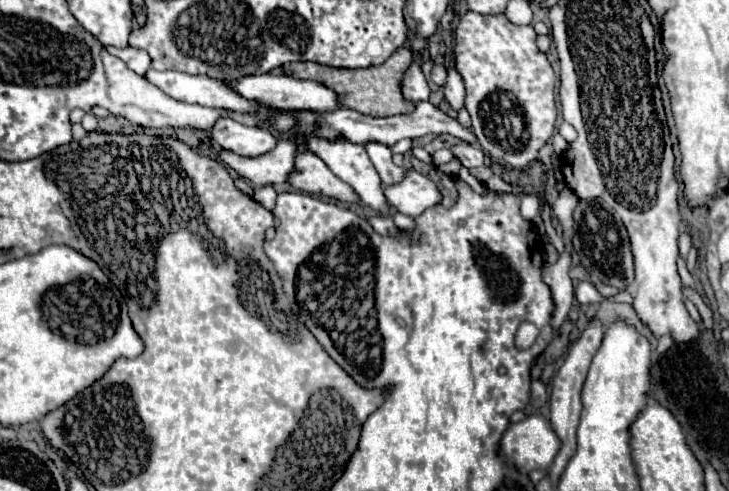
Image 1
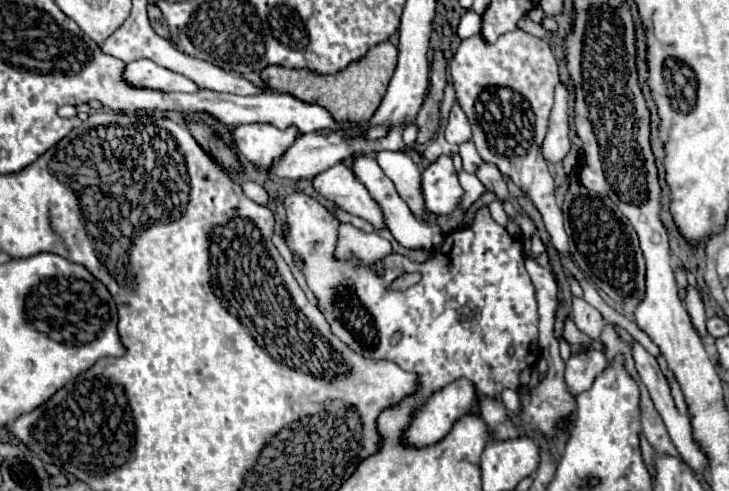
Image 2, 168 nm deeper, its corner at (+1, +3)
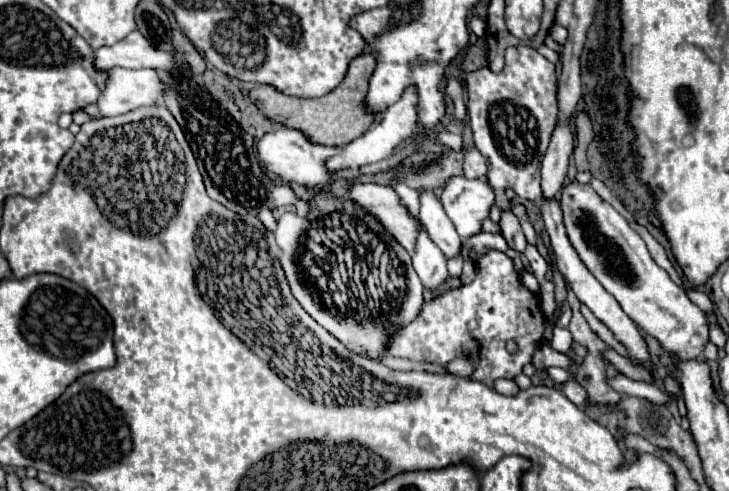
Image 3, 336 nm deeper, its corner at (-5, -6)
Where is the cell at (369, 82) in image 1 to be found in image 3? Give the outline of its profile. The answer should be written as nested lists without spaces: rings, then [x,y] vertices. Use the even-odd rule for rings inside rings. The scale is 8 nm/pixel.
[[[362,53],[356,59],[350,61],[346,77],[342,81],[342,85],[338,85],[334,91],[330,91],[324,97],[318,99],[298,99],[298,97],[288,97],[280,91],[276,91],[270,85],[258,85],[254,87],[250,99],[254,101],[254,105],[260,109],[260,113],[272,121],[272,123],[280,123],[284,127],[290,129],[298,129],[306,135],[308,141],[318,143],[318,145],[346,145],[352,139],[360,137],[362,133],[368,131],[368,127],[374,121],[374,115],[366,113],[364,109],[364,95],[368,91],[368,75],[372,75],[376,67],[376,59],[372,53]],[[260,89],[260,95],[256,95]]]

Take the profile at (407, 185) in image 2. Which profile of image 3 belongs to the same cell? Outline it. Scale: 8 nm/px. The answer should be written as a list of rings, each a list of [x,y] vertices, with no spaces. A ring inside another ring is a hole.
[[[422,191],[420,197],[420,221],[426,227],[430,239],[442,249],[442,253],[452,259],[460,255],[462,239],[456,233],[456,227],[448,219],[442,203],[436,199],[432,191]]]

